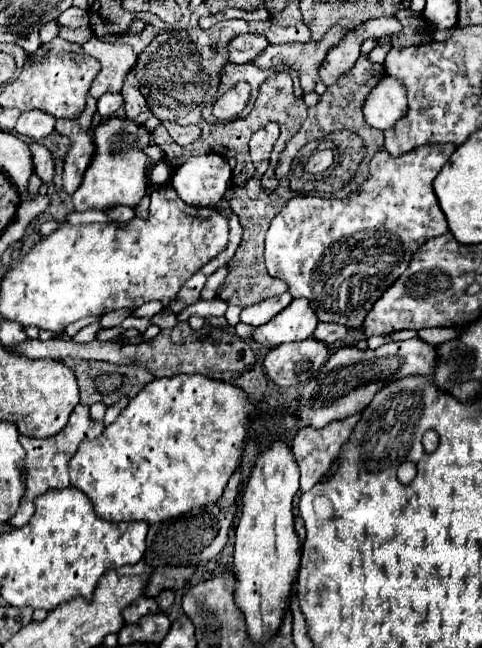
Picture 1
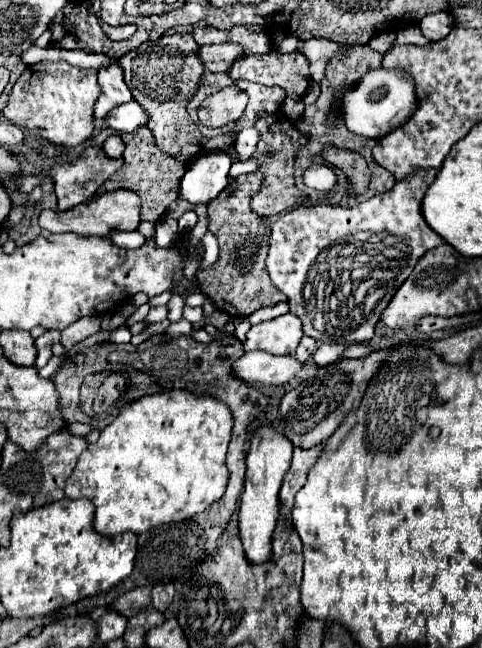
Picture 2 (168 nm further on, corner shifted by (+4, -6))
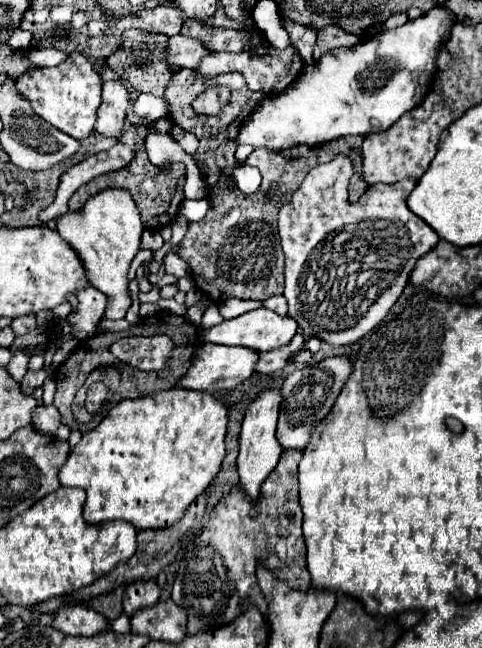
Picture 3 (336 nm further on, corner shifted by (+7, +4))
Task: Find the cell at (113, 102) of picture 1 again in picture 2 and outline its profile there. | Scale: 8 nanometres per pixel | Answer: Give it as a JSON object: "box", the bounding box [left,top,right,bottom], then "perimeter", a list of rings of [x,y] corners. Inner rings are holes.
{"box":[104,101,146,131],"perimeter":[[[128,101],[128,103],[116,105],[104,117],[104,121],[114,131],[136,131],[140,125],[146,125],[146,113],[136,101]]]}

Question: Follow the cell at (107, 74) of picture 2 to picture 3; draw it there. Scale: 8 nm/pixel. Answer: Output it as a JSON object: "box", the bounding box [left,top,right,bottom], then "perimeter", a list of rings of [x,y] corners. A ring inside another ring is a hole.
{"box":[95,81,129,139],"perimeter":[[[107,81],[103,85],[103,101],[97,111],[95,131],[103,137],[119,139],[125,123],[125,109],[129,105],[127,89],[117,81]]]}

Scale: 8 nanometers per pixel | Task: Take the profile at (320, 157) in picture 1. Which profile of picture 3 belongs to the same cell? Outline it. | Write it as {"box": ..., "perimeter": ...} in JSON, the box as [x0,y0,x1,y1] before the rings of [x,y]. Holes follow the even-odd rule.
{"box":[279,155,439,355],"perimeter":[[[339,155],[337,159],[333,159],[333,161],[329,161],[329,163],[317,165],[315,169],[309,171],[307,179],[305,179],[303,185],[295,191],[295,195],[291,197],[291,201],[289,201],[287,205],[283,205],[281,211],[279,211],[279,235],[281,235],[283,253],[285,253],[285,293],[283,293],[283,295],[285,295],[287,303],[289,303],[289,315],[291,315],[291,319],[297,321],[299,331],[301,331],[303,335],[309,335],[309,339],[305,341],[305,349],[307,349],[309,353],[313,353],[313,355],[321,349],[321,341],[325,341],[325,343],[329,343],[329,345],[333,345],[333,347],[343,347],[343,345],[357,343],[363,335],[367,335],[373,327],[377,327],[377,325],[383,321],[383,317],[389,313],[389,309],[393,307],[393,303],[401,297],[401,293],[403,293],[403,289],[405,289],[405,285],[407,285],[407,281],[409,281],[409,277],[411,277],[411,271],[413,271],[417,259],[423,257],[425,253],[429,253],[429,251],[437,245],[437,241],[439,241],[437,233],[433,233],[433,229],[429,229],[429,225],[425,225],[415,213],[411,213],[411,209],[407,209],[407,195],[409,195],[409,193],[413,191],[413,187],[415,187],[415,183],[413,183],[411,179],[399,181],[399,183],[393,183],[393,185],[385,185],[385,183],[373,185],[373,187],[369,187],[369,189],[361,195],[361,199],[359,199],[357,203],[347,203],[347,181],[349,181],[351,175],[353,175],[353,169],[351,169],[351,159],[349,159],[347,155]],[[371,275],[375,275],[375,289],[373,289],[373,293],[361,293],[361,287],[367,285],[367,281],[371,279]]]}

